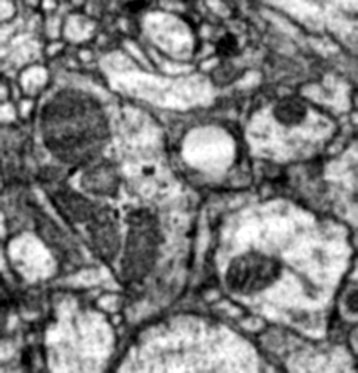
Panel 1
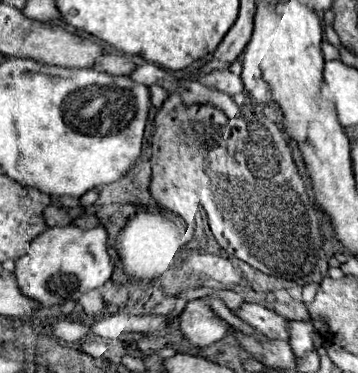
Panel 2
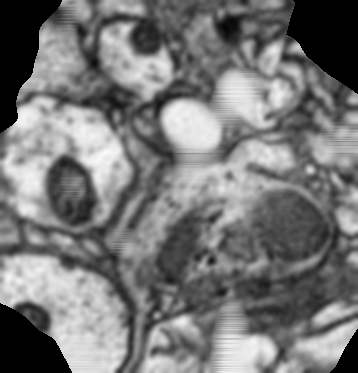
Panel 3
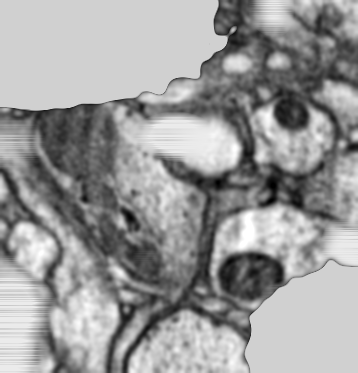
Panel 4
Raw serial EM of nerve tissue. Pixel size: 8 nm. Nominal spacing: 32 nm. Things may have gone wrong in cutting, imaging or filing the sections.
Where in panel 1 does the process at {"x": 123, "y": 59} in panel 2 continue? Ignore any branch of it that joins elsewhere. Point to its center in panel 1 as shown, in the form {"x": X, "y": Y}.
{"x": 254, "y": 325}

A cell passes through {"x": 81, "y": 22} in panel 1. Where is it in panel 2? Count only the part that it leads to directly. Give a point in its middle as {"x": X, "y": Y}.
{"x": 267, "y": 323}

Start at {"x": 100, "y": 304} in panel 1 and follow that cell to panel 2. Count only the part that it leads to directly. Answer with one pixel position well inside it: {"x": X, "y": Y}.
{"x": 224, "y": 80}

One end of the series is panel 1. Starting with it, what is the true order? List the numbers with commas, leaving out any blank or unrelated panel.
1, 3, 4, 2

